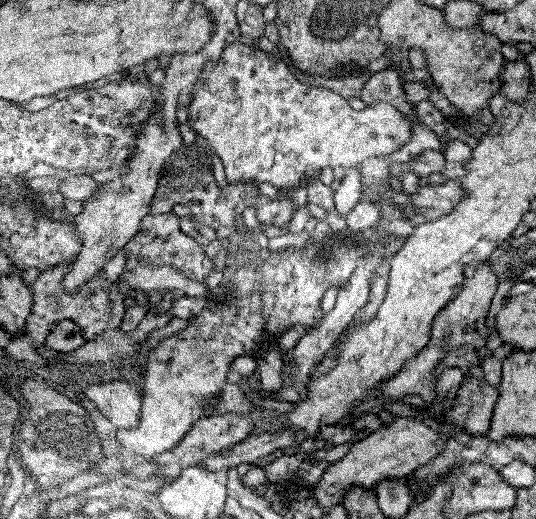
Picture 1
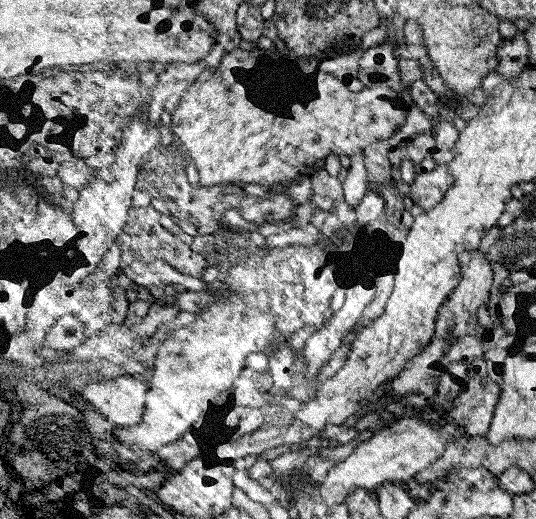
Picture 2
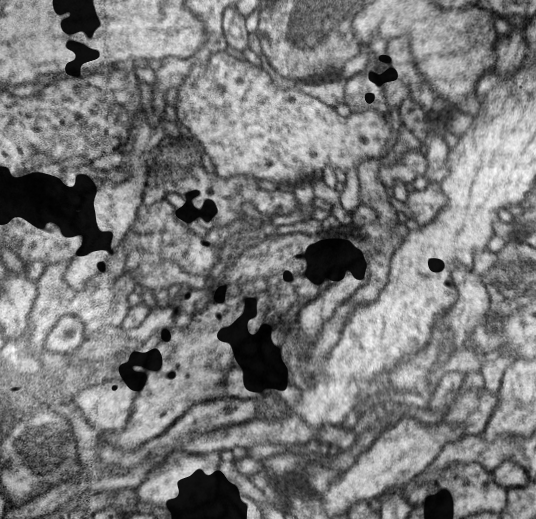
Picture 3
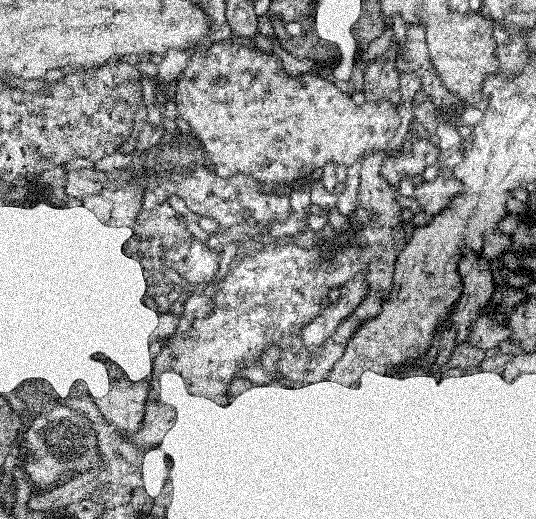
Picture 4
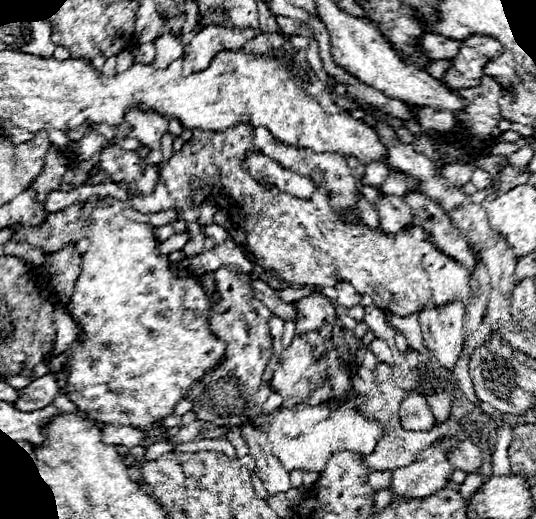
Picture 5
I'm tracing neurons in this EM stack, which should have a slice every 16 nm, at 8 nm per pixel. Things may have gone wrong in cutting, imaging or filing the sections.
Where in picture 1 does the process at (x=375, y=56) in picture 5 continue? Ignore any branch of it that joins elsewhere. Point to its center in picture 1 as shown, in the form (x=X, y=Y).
(x=400, y=447)

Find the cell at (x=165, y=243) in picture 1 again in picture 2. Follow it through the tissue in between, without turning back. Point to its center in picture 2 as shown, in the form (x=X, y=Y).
(x=146, y=237)

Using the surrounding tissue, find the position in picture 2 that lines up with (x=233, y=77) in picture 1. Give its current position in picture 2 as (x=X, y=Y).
(x=228, y=84)

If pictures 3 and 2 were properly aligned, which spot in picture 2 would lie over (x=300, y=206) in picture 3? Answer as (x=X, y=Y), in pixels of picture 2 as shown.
(x=295, y=208)

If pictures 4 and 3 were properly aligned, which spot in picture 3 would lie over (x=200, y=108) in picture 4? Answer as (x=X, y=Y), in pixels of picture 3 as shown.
(x=200, y=113)

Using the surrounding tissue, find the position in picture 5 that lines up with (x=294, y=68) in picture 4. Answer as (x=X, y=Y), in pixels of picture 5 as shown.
(x=69, y=329)

